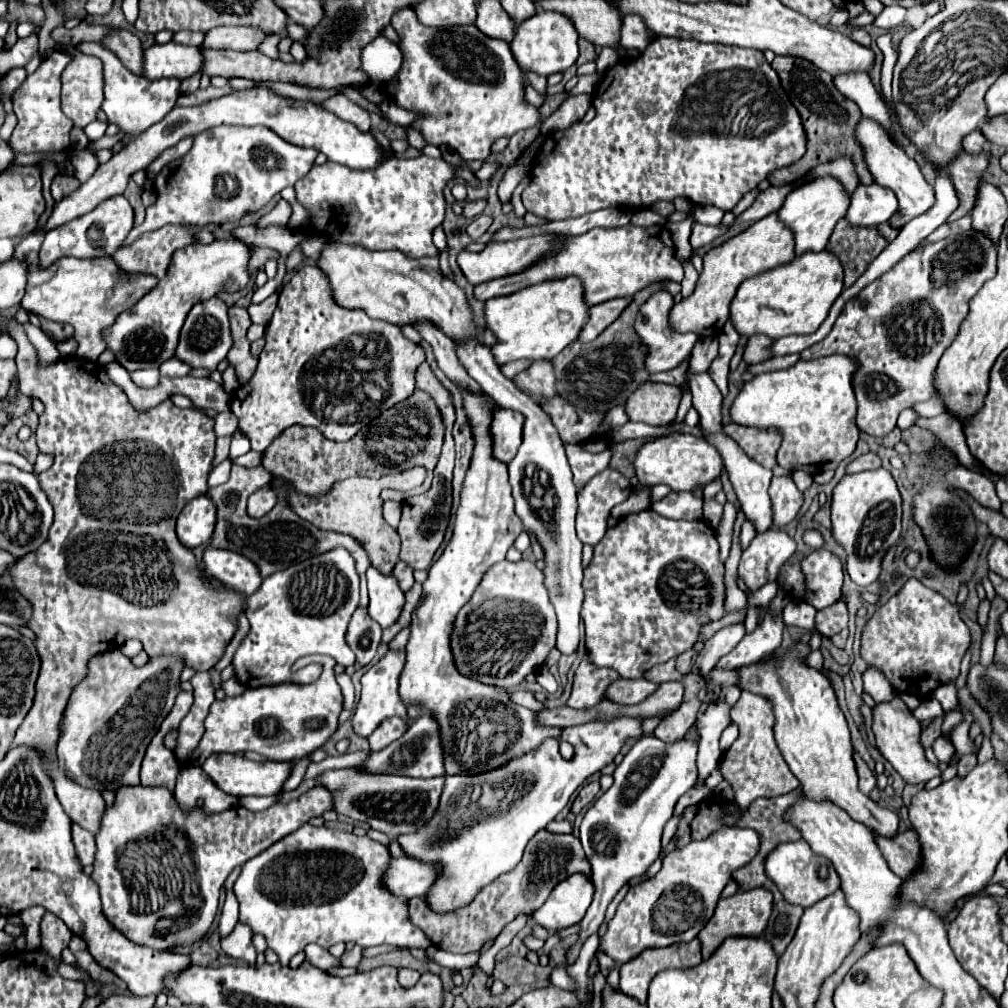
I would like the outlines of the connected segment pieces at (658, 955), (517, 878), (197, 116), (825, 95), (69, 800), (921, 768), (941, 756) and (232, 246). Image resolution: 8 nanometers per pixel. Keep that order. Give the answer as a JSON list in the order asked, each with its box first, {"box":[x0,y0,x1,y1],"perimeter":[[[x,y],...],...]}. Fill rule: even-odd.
[{"box":[619,939,701,1003],"perimeter":[[[697,939],[683,945],[661,949],[645,949],[639,957],[621,965],[619,989],[635,997],[639,1003],[647,1001],[647,987],[651,979],[665,969],[691,969],[701,963],[701,945]]]},{"box":[409,831,591,953],"perimeter":[[[539,831],[529,843],[523,853],[523,859],[519,865],[499,875],[487,889],[481,889],[475,895],[475,901],[471,905],[465,905],[465,909],[459,909],[455,913],[435,913],[427,905],[427,897],[415,897],[409,899],[409,915],[411,921],[423,929],[427,939],[445,951],[451,953],[469,953],[479,951],[481,945],[489,939],[495,939],[505,925],[509,925],[519,913],[533,913],[543,905],[549,891],[563,881],[567,875],[583,873],[589,877],[591,865],[583,853],[581,841],[575,835],[555,835],[549,831]]]},{"box":[45,89,395,231],"perimeter":[[[267,89],[235,91],[227,97],[213,99],[209,103],[199,105],[199,107],[175,107],[171,113],[167,113],[167,117],[163,121],[149,127],[133,143],[129,143],[119,153],[115,153],[107,163],[99,165],[97,171],[89,177],[89,181],[81,183],[77,191],[67,195],[63,201],[55,203],[55,209],[49,215],[45,229],[47,231],[55,229],[55,227],[59,227],[59,225],[83,215],[83,213],[89,213],[101,201],[123,193],[125,187],[127,187],[129,175],[133,175],[139,169],[145,169],[163,149],[179,143],[187,135],[197,135],[197,133],[201,133],[209,127],[215,127],[215,125],[265,125],[293,145],[313,147],[313,149],[325,153],[329,161],[335,161],[335,163],[347,165],[349,169],[359,169],[359,171],[375,169],[375,167],[379,167],[379,163],[385,163],[395,155],[391,149],[385,149],[375,139],[375,135],[371,131],[363,133],[353,123],[343,121],[329,111],[323,111],[321,107],[317,107],[311,101],[291,105],[291,101],[287,101],[281,95],[271,93]]]},{"box":[767,55,873,185],"perimeter":[[[777,55],[771,63],[771,67],[777,71],[783,89],[787,91],[787,95],[791,97],[793,105],[797,107],[797,111],[801,113],[803,125],[807,129],[807,153],[803,155],[801,161],[783,167],[779,171],[773,171],[767,179],[771,185],[789,185],[797,179],[801,179],[803,175],[807,175],[813,167],[833,161],[837,157],[851,157],[855,163],[855,171],[859,177],[861,185],[873,183],[871,173],[867,171],[867,165],[863,161],[863,151],[859,147],[859,143],[855,141],[855,123],[859,121],[861,113],[859,107],[855,105],[855,101],[843,97],[843,93],[839,93],[833,85],[833,77],[829,73],[825,73],[823,69],[819,69],[817,65],[811,65],[811,61],[801,59],[801,57],[789,57],[789,55]]]},{"box":[3,325,243,833],"perimeter":[[[3,325],[19,345],[17,369],[19,391],[43,401],[45,411],[39,415],[37,445],[41,453],[55,457],[53,465],[37,479],[47,493],[57,519],[49,529],[47,541],[27,557],[11,563],[11,579],[15,591],[33,607],[27,627],[35,633],[35,647],[41,657],[41,671],[35,687],[35,701],[25,721],[19,725],[13,745],[35,745],[43,751],[47,763],[51,763],[51,777],[55,781],[55,793],[65,813],[73,823],[97,833],[101,817],[107,809],[103,797],[95,789],[85,789],[67,779],[57,769],[55,737],[57,725],[69,701],[71,689],[85,677],[87,661],[103,651],[121,647],[127,639],[139,639],[147,655],[177,655],[183,663],[195,671],[209,671],[223,655],[227,643],[235,635],[237,615],[243,609],[243,597],[223,585],[213,583],[213,591],[199,577],[195,555],[183,547],[175,535],[175,519],[181,509],[195,497],[207,493],[207,477],[215,459],[215,419],[205,415],[197,407],[179,409],[173,401],[163,401],[149,413],[137,413],[121,387],[109,381],[105,367],[97,361],[61,357],[53,365],[39,369],[37,353],[29,343],[23,327]],[[93,503],[105,503],[119,509],[119,515],[93,515]]]},{"box":[873,697,941,783],"perimeter":[[[899,697],[877,703],[873,707],[873,733],[877,739],[877,749],[895,767],[895,771],[901,773],[905,783],[921,783],[941,775],[941,771],[925,759],[923,747],[919,745],[919,721],[913,717],[913,711]]]},{"box":[933,737,955,763],"perimeter":[[[939,737],[939,739],[933,743],[933,751],[935,751],[935,757],[937,757],[939,761],[949,763],[951,757],[953,757],[953,753],[955,753],[955,747],[953,747],[947,739]]]},{"box":[103,239,253,369],"perimeter":[[[217,239],[209,245],[187,245],[187,249],[177,249],[171,257],[167,275],[131,309],[123,311],[111,329],[103,333],[107,337],[107,351],[127,369],[149,369],[159,367],[163,361],[175,355],[179,331],[191,307],[199,301],[211,299],[217,293],[235,293],[249,285],[251,277],[247,271],[253,247],[241,239]]]}]

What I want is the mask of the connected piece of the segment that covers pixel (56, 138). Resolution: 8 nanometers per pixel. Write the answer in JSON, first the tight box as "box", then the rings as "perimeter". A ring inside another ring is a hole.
{"box":[9,51,73,153],"perimeter":[[[53,51],[45,57],[39,69],[33,75],[27,75],[25,83],[13,95],[13,111],[19,119],[9,143],[17,153],[33,153],[33,151],[61,151],[71,145],[69,131],[73,121],[63,115],[59,107],[59,91],[61,91],[61,71],[67,67],[71,59],[65,53]]]}

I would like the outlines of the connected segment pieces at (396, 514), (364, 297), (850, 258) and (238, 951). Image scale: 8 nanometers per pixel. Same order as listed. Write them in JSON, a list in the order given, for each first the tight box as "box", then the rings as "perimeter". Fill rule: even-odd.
[{"box":[383,501,401,527],"perimeter":[[[385,501],[383,505],[383,517],[391,527],[399,525],[399,517],[401,517],[401,503],[397,501]]]},{"box":[317,243,495,347],"perimeter":[[[339,243],[327,245],[317,265],[329,277],[335,301],[347,309],[363,309],[369,317],[383,319],[393,325],[427,319],[439,325],[449,337],[467,339],[477,335],[477,339],[487,347],[495,343],[495,337],[489,331],[473,325],[463,289],[441,273],[437,257],[407,259],[401,251],[367,251],[363,247]]]},{"box":[827,219,887,287],"perimeter":[[[843,219],[835,225],[827,243],[827,251],[835,253],[845,269],[845,287],[853,285],[857,277],[867,269],[867,265],[887,245],[887,241],[877,233],[875,227],[859,227],[859,243],[855,241],[857,229]]]},{"box":[221,923,257,965],"perimeter":[[[237,923],[235,929],[227,937],[221,939],[221,947],[229,957],[235,957],[235,959],[241,959],[241,961],[247,961],[249,965],[253,965],[257,951],[251,943],[251,937],[253,937],[253,931],[247,925]]]}]

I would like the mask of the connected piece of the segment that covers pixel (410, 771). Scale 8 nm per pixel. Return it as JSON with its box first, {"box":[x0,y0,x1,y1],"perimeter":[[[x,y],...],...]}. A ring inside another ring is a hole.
{"box":[357,715,445,777],"perimeter":[[[419,715],[399,741],[393,741],[391,745],[387,745],[381,751],[371,751],[369,757],[357,769],[367,771],[367,773],[399,773],[399,775],[407,775],[407,777],[439,777],[439,775],[443,775],[445,769],[443,769],[439,727],[435,725],[435,721],[431,717]]]}

